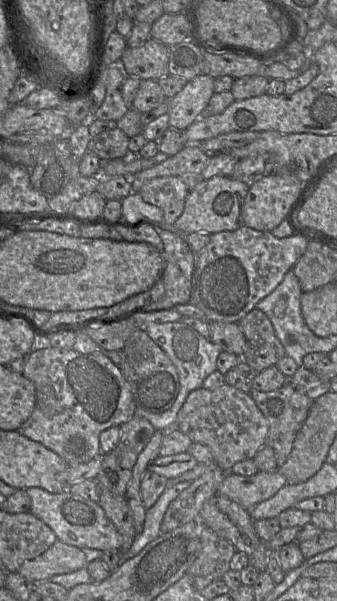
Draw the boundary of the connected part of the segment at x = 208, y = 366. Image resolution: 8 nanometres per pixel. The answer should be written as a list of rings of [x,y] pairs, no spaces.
[[[181,321],[166,323],[151,323],[146,328],[150,338],[169,356],[179,375],[180,390],[172,407],[161,414],[154,414],[143,409],[137,409],[135,415],[147,419],[155,430],[177,429],[178,412],[185,403],[189,393],[203,387],[204,380],[217,370],[217,358],[223,351],[212,340],[205,338],[192,327]]]

